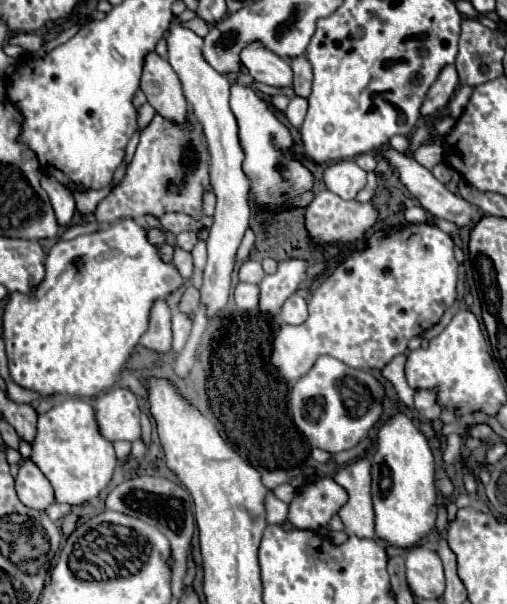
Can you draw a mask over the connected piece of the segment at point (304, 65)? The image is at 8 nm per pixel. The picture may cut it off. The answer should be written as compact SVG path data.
M296 56L290 62L292 72L294 72L294 94L308 98L310 96L310 86L312 86L312 66L306 56Z

